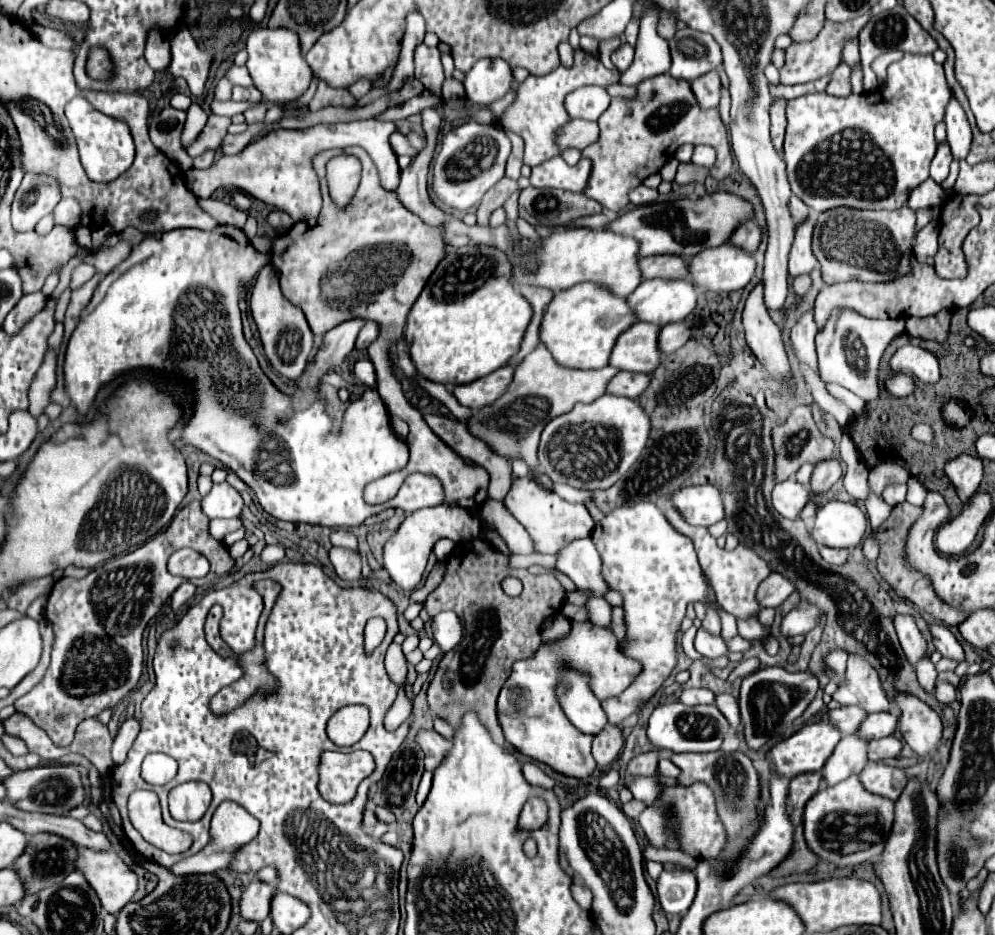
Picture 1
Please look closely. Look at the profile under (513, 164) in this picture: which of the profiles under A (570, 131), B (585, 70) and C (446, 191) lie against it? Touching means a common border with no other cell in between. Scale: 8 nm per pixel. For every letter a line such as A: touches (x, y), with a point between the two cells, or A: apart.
A: apart
B: touches (522, 140)
C: touches (509, 152)

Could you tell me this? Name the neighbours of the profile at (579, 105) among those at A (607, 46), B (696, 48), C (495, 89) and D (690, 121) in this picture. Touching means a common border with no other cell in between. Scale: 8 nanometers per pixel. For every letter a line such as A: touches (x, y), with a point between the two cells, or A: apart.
A: apart
B: apart
C: apart
D: touches (605, 110)

